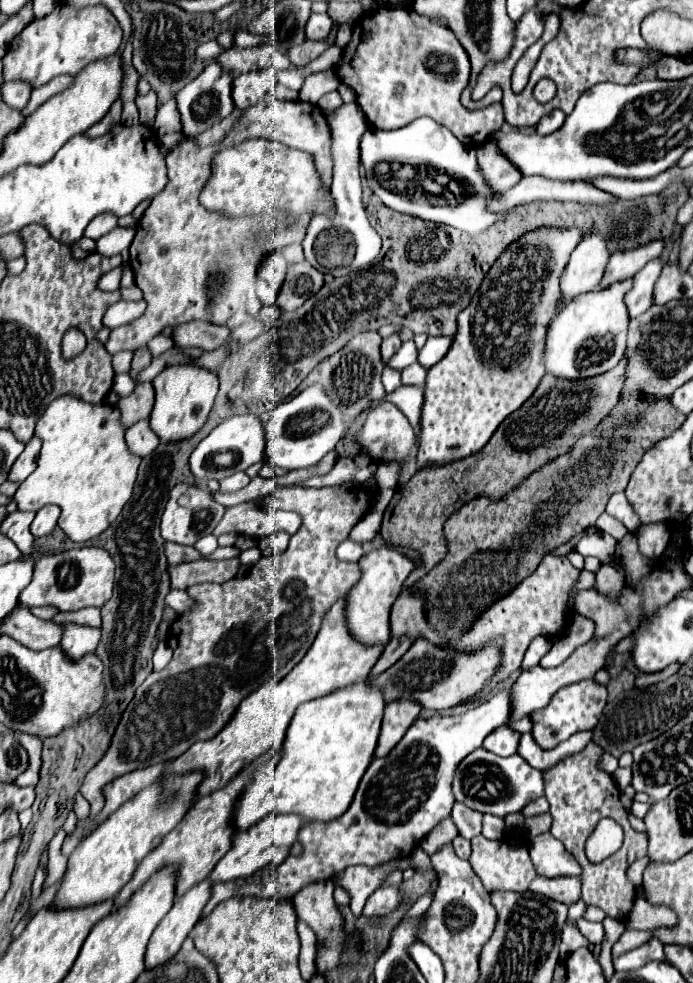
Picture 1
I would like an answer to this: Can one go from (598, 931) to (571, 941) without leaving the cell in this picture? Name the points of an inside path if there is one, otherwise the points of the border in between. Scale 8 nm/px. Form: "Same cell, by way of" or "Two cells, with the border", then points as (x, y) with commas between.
Two cells, with the border (573, 923), (574, 926), (580, 931), (580, 934), (582, 934), (582, 936), (585, 936), (591, 943)

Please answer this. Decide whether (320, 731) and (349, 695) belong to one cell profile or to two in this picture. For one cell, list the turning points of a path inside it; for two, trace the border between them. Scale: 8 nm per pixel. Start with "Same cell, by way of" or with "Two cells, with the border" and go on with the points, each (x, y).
Same cell, by way of (334, 712)

